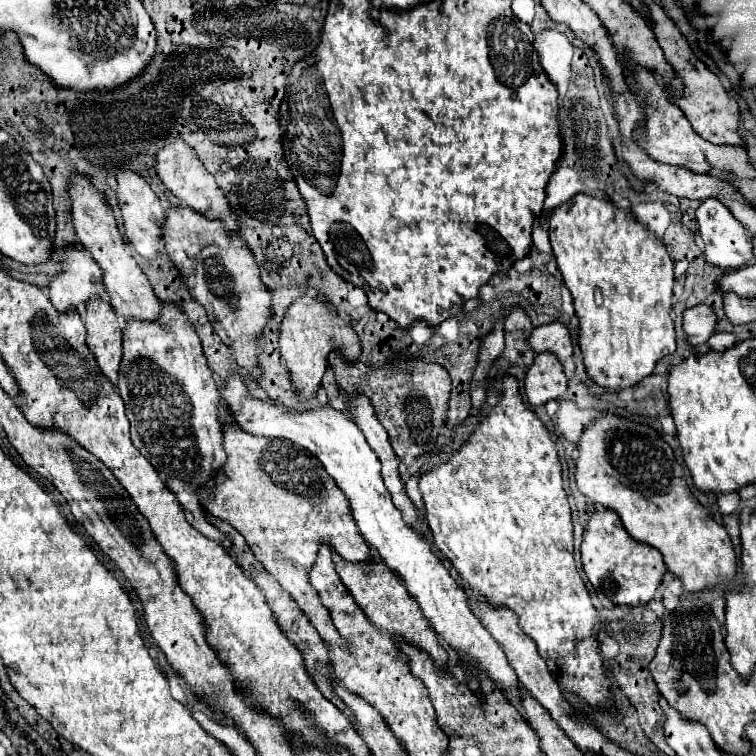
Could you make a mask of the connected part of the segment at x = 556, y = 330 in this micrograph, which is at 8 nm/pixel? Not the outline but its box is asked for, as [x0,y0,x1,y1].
[529,323,573,361]

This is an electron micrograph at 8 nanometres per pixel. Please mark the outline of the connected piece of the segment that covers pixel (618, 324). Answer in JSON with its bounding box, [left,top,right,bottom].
[549,193,675,391]

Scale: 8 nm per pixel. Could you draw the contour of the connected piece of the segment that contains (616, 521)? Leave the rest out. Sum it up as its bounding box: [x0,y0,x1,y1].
[581,509,665,607]

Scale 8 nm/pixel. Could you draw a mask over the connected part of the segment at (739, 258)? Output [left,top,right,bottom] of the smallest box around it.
[697,199,753,269]

